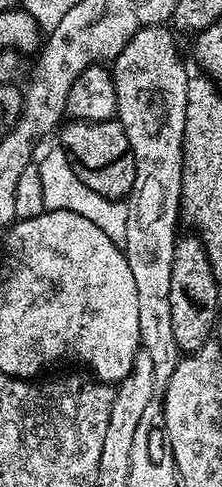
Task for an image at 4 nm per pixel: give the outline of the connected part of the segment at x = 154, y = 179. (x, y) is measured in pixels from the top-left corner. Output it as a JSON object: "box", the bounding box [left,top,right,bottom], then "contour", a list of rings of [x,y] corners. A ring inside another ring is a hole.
{"box":[112,25,191,388],"contour":[[[169,25],[146,26],[128,40],[126,47],[121,54],[112,62],[112,73],[114,75],[114,87],[116,88],[116,104],[118,112],[116,122],[119,122],[121,133],[128,136],[130,154],[136,164],[136,180],[134,188],[128,195],[129,214],[127,216],[127,228],[125,229],[124,240],[120,243],[126,252],[128,268],[132,276],[136,279],[136,301],[140,311],[140,350],[141,353],[148,355],[152,359],[152,372],[154,373],[154,385],[158,388],[165,388],[168,384],[172,372],[176,372],[176,364],[180,357],[180,351],[176,344],[176,335],[172,333],[172,304],[169,302],[172,285],[172,264],[174,263],[174,244],[180,237],[178,222],[180,223],[180,211],[182,208],[182,145],[184,144],[184,116],[188,112],[188,80],[191,75],[186,71],[186,66],[182,63],[182,58],[178,55],[178,46],[174,43],[175,31]]]}

